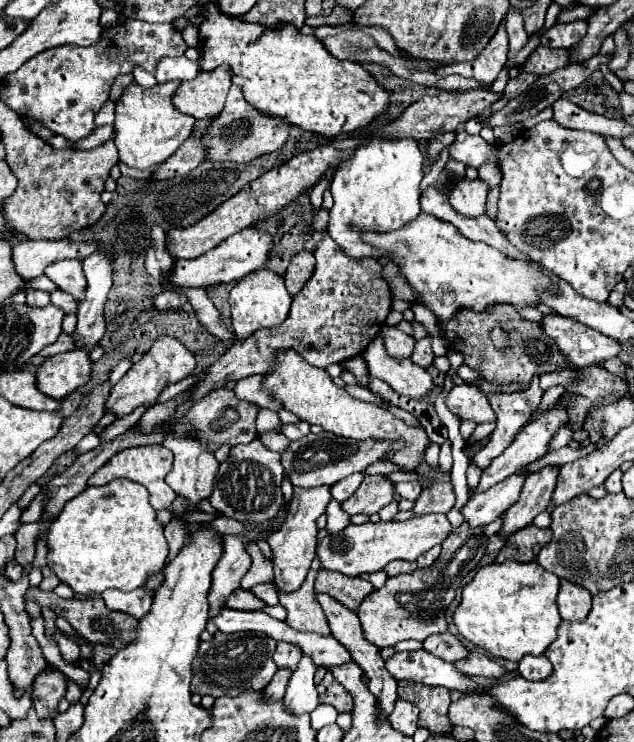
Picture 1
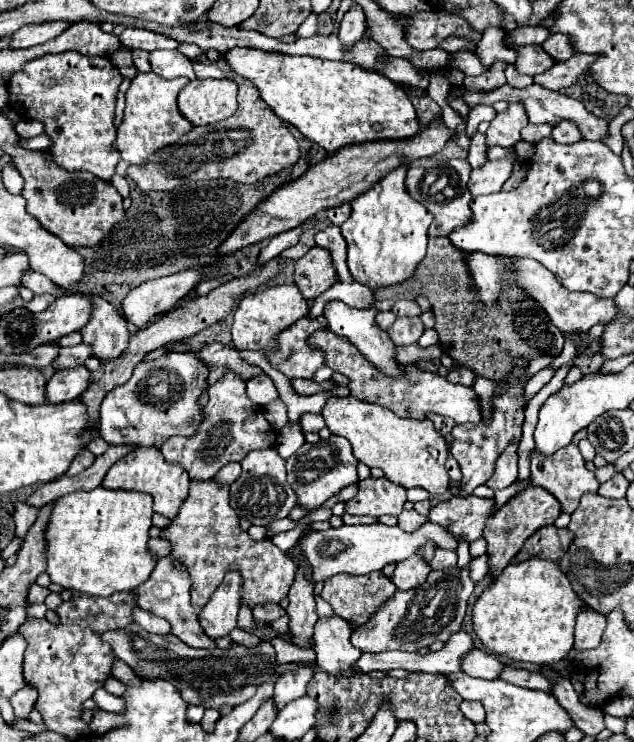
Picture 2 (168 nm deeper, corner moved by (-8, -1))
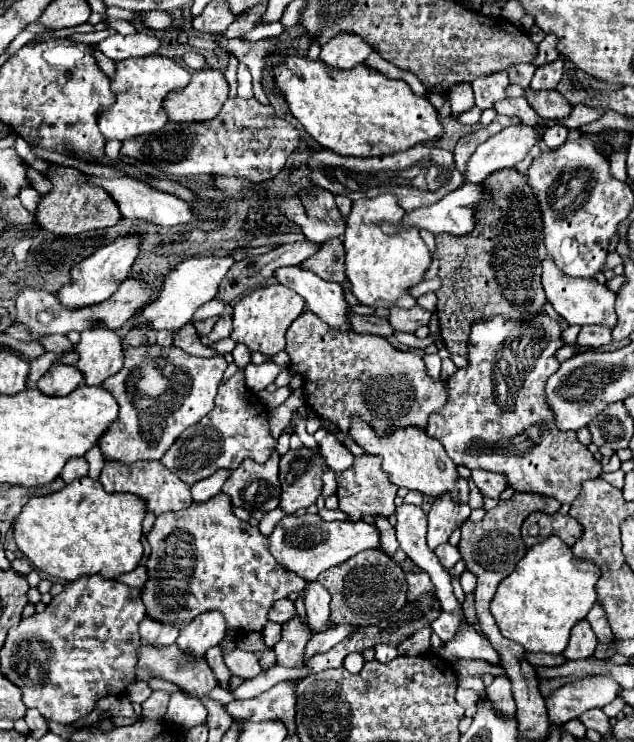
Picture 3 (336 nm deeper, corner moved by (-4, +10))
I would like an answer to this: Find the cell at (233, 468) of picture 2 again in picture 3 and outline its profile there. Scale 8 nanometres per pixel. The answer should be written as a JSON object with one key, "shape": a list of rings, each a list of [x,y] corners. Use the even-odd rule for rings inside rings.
{"shape":[[[218,469],[218,473],[214,473],[212,477],[194,483],[192,485],[192,497],[194,497],[194,501],[202,503],[202,501],[208,501],[210,497],[218,495],[220,489],[222,489],[222,485],[228,481],[228,475],[230,475],[230,469]]]}

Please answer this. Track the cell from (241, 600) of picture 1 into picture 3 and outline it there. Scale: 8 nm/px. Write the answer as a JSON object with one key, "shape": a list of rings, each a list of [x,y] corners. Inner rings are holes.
{"shape":[[[280,599],[268,611],[268,619],[276,621],[276,623],[282,623],[282,621],[288,621],[288,617],[292,617],[292,613],[296,613],[294,603],[288,601],[288,599]]]}

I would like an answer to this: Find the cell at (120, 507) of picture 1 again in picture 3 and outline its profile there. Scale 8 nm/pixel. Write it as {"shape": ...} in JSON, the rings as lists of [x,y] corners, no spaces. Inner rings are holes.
{"shape":[[[80,477],[64,489],[30,497],[14,521],[14,539],[24,557],[42,573],[64,581],[76,581],[100,573],[116,579],[138,567],[142,559],[142,519],[146,501],[132,493],[108,493],[90,479]]]}

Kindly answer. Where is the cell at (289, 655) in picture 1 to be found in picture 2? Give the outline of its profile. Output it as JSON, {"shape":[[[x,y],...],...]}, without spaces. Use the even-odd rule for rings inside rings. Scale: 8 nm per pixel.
{"shape":[[[298,668],[294,672],[284,672],[274,686],[272,700],[276,700],[276,710],[280,712],[284,708],[284,704],[304,696],[306,694],[306,684],[310,682],[310,678],[312,678],[310,668]]]}

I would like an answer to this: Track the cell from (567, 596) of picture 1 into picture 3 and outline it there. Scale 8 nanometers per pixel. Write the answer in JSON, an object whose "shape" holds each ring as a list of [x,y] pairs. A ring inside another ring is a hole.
{"shape":[[[582,619],[572,627],[570,643],[564,649],[564,655],[566,655],[566,659],[586,659],[594,653],[596,645],[598,645],[598,639],[596,639],[588,619]]]}

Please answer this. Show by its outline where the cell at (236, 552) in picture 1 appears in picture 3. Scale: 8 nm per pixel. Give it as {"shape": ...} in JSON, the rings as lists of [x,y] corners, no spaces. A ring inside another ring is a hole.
{"shape":[[[220,611],[200,613],[194,621],[190,621],[178,637],[178,645],[184,651],[190,651],[196,657],[202,657],[208,647],[218,645],[226,635],[226,619]]]}

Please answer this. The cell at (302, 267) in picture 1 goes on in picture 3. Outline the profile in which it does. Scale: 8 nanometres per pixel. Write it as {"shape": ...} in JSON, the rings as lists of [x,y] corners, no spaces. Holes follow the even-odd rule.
{"shape":[[[332,237],[320,243],[320,249],[306,261],[300,263],[300,269],[308,269],[322,277],[324,281],[342,283],[344,275],[344,245],[338,237]]]}

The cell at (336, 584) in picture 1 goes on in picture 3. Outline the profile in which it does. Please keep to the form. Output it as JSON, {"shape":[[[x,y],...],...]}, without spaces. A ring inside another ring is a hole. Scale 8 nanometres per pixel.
{"shape":[[[382,549],[358,553],[356,557],[320,573],[318,581],[332,595],[330,607],[332,607],[332,621],[336,623],[370,625],[396,613],[406,603],[406,577],[402,569]]]}

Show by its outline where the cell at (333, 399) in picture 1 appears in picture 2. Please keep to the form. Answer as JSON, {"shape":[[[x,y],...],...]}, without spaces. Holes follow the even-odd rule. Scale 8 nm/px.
{"shape":[[[352,396],[330,398],[322,410],[326,426],[332,434],[350,440],[352,454],[358,462],[370,468],[380,468],[384,476],[404,488],[424,488],[434,496],[444,494],[450,488],[444,462],[448,458],[448,444],[436,432],[430,420],[398,418],[396,414],[376,404],[364,404]]]}

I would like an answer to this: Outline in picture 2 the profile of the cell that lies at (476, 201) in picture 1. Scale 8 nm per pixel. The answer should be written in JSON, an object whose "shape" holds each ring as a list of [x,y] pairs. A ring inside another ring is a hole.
{"shape":[[[510,156],[498,160],[486,160],[484,166],[470,172],[470,182],[468,182],[470,194],[480,196],[480,194],[500,192],[502,184],[510,178],[514,164],[516,160]]]}

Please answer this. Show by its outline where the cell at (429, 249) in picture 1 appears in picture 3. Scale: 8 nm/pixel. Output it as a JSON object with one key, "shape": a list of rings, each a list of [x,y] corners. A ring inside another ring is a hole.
{"shape":[[[550,257],[542,261],[542,273],[546,299],[556,309],[556,313],[562,315],[570,325],[608,325],[608,327],[616,325],[614,311],[616,293],[612,293],[606,285],[598,283],[596,279],[574,279],[564,275],[560,273],[560,269],[556,269],[556,265],[552,265]]]}

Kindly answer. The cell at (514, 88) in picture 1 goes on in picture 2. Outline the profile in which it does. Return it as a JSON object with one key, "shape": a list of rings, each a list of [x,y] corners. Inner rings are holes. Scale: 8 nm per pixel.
{"shape":[[[520,102],[510,104],[506,112],[500,112],[492,122],[486,132],[486,148],[492,146],[514,146],[520,140],[520,130],[528,124],[526,112],[520,106]]]}

